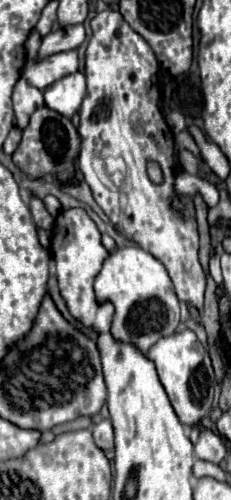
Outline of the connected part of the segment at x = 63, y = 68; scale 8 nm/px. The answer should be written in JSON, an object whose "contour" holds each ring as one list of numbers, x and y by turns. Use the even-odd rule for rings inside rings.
{"contour":[[76,50,60,52,56,56,44,58,42,62,26,62,22,70,22,78,28,80,28,84,46,90,56,80,78,72,78,54]]}

